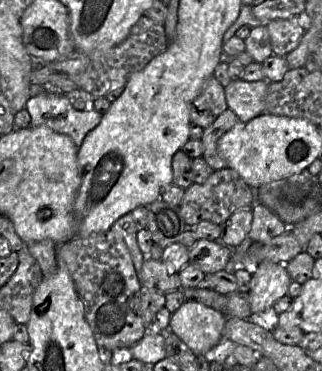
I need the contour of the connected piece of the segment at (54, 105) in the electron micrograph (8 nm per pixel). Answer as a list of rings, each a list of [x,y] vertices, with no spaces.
[[[39,92],[26,103],[31,116],[30,127],[44,126],[70,136],[79,148],[89,131],[94,129],[103,114],[93,110],[80,111],[73,108],[68,98],[61,94]]]

